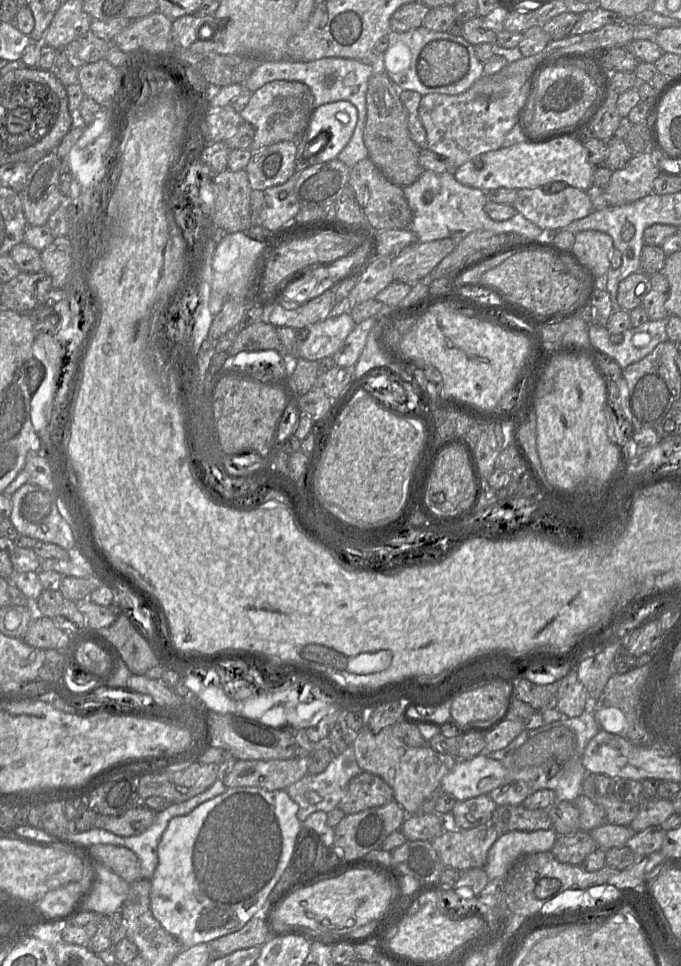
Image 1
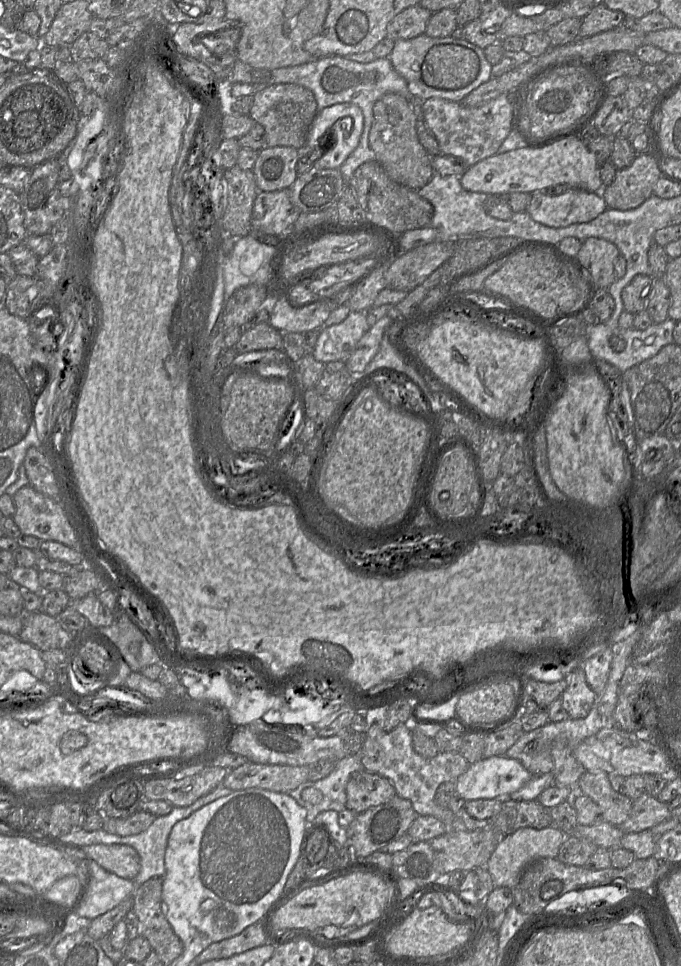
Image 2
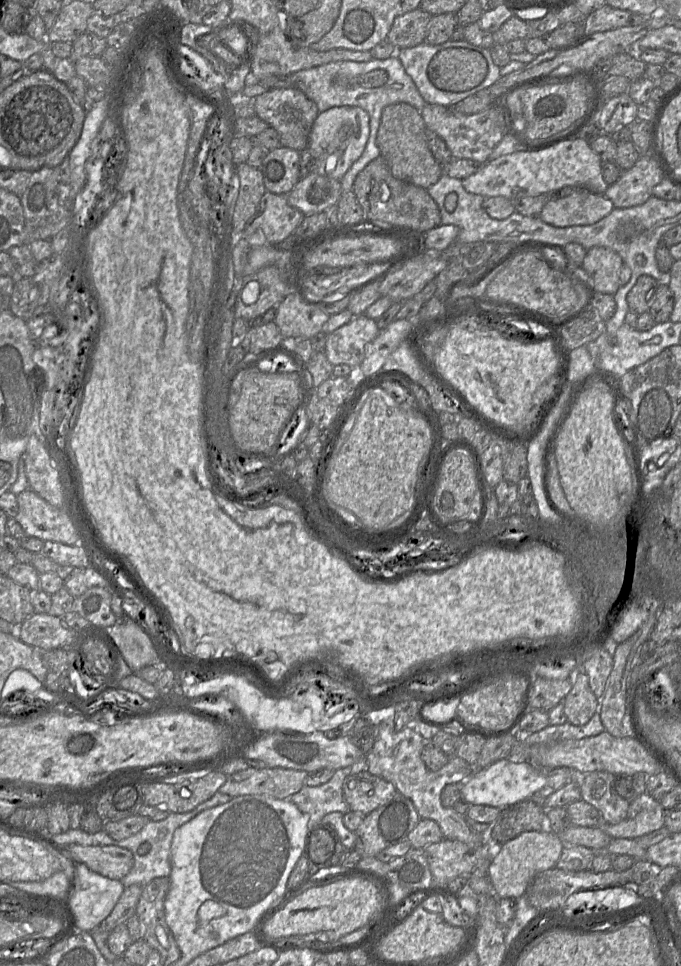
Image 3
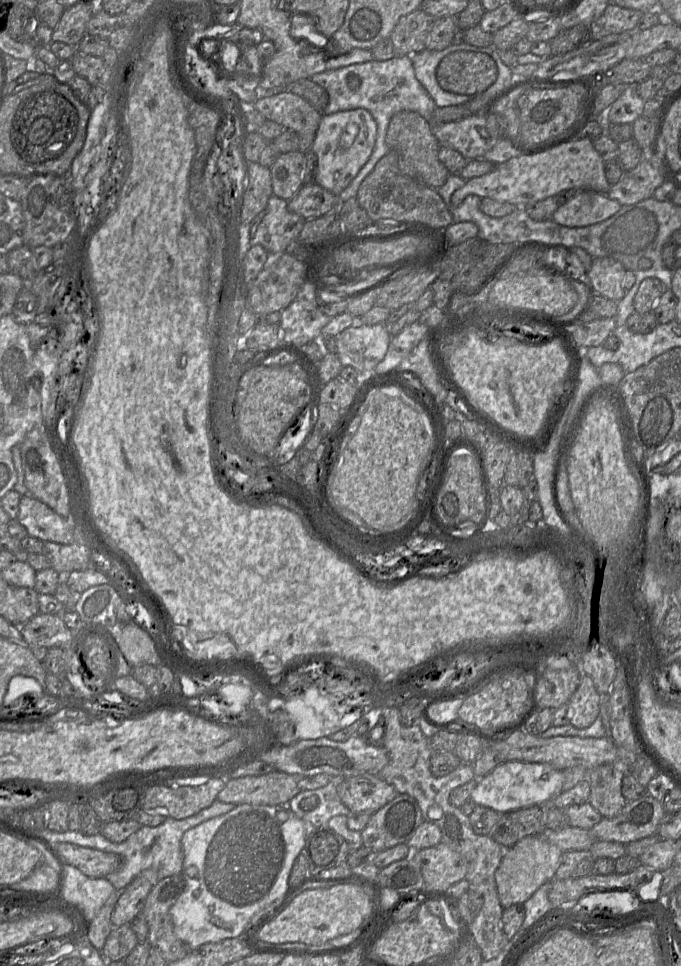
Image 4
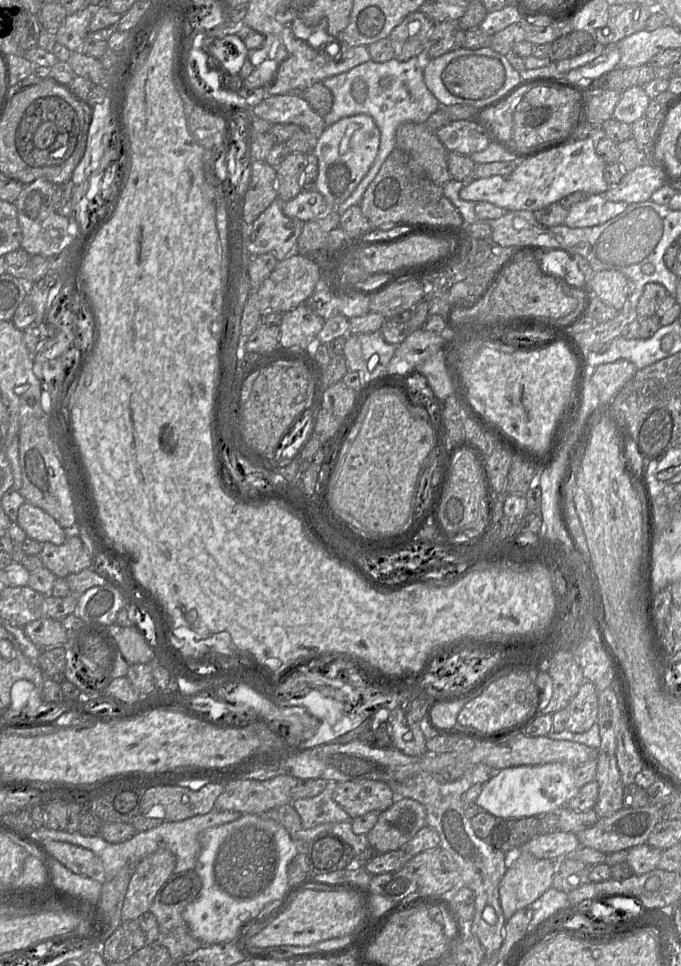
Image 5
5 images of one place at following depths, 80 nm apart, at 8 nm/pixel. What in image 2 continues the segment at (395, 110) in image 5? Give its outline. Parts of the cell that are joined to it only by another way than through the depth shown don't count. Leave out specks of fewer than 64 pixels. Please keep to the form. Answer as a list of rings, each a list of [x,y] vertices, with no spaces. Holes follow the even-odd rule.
[[[325,56],[296,66],[277,68],[271,71],[269,84],[252,84],[262,90],[277,83],[292,83],[308,88],[317,101],[318,113],[324,108],[338,103],[353,103],[359,106],[364,116],[363,132],[357,148],[341,165],[340,171],[348,184],[359,166],[375,160],[375,153],[369,145],[369,133],[374,121],[373,107],[377,100],[387,93],[396,93],[412,99],[407,81],[394,69],[390,59],[376,58],[369,63],[350,60],[344,56]]]

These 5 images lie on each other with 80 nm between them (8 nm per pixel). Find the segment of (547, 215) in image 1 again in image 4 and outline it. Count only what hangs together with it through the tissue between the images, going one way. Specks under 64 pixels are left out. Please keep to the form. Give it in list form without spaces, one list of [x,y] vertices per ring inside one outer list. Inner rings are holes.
[[[582,190],[560,205],[551,219],[567,227],[585,227],[610,218],[621,206],[606,194]]]

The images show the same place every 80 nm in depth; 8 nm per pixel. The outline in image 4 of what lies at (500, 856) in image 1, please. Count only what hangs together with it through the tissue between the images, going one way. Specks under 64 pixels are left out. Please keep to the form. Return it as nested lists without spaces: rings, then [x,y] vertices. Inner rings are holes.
[[[544,835],[526,836],[512,847],[504,849],[502,860],[495,872],[497,893],[503,909],[513,904],[524,904],[544,883],[552,881],[563,852]]]

